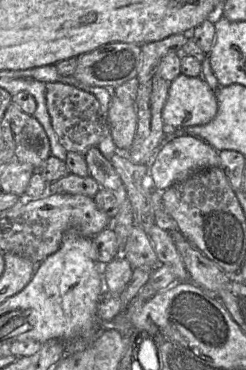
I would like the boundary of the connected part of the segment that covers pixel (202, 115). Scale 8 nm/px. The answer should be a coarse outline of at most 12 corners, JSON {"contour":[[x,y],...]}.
{"contour":[[202,77],[169,84],[168,129],[210,122],[218,101]]}

